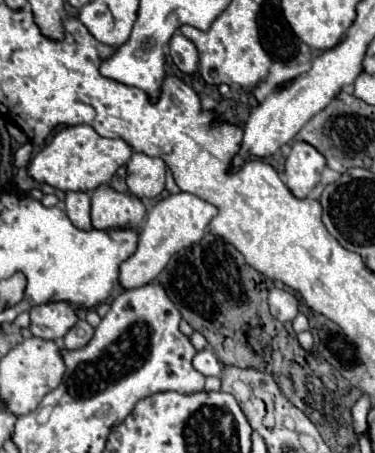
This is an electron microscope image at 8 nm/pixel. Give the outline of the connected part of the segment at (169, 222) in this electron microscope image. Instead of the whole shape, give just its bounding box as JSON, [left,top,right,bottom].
[119,192,217,290]

